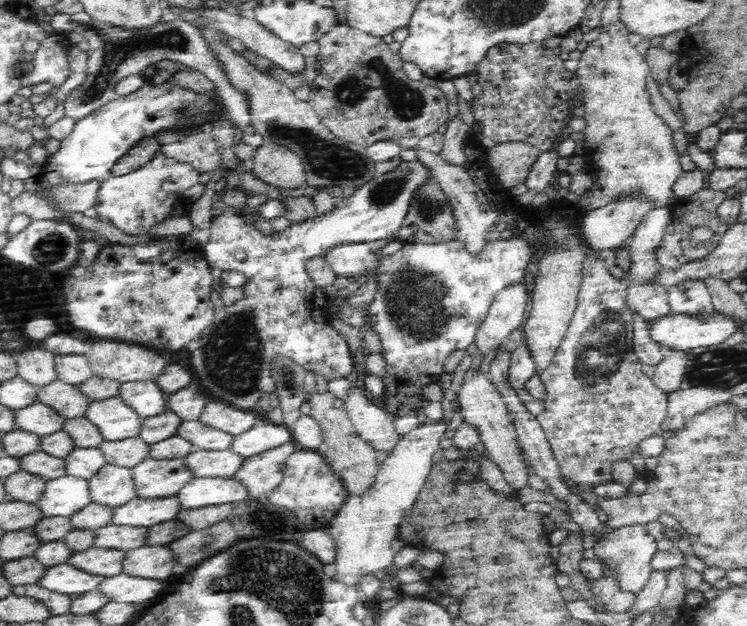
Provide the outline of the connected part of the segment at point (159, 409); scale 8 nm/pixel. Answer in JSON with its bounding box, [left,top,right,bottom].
[118,381,169,418]

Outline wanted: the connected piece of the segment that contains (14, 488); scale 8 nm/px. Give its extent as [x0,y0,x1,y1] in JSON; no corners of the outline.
[4,471,48,504]

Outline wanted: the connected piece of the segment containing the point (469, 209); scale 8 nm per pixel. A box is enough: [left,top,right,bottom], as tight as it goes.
[414,146,496,255]

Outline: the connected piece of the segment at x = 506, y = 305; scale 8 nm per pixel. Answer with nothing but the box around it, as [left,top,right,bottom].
[475,282,532,356]

